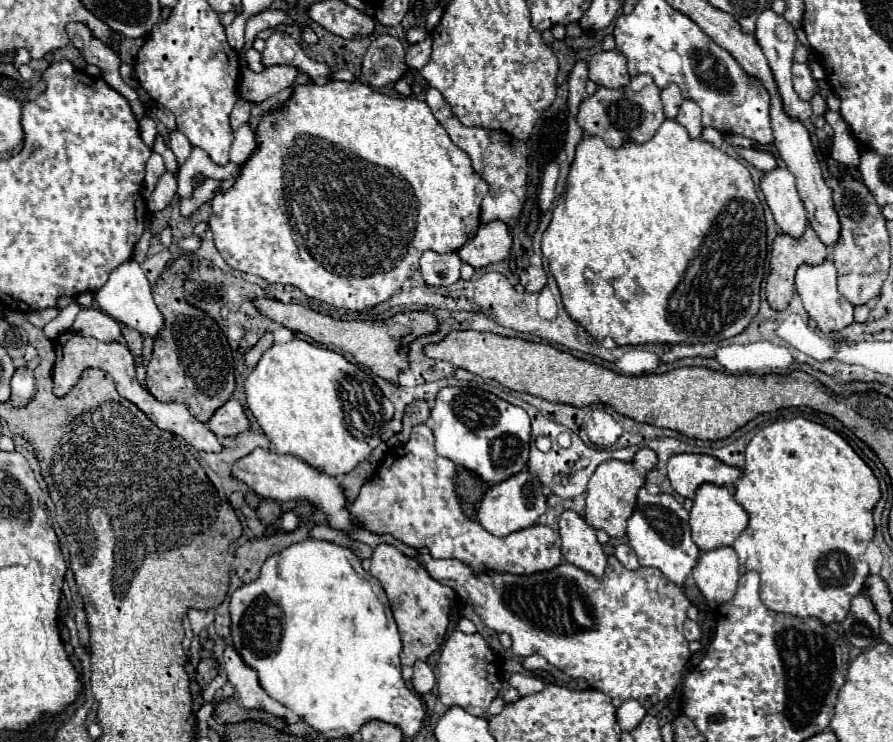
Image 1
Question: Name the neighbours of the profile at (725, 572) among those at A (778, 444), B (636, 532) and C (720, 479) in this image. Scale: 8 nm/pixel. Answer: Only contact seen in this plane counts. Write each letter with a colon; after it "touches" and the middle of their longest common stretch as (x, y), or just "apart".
A: touches (737, 559)
B: touches (695, 564)
C: apart

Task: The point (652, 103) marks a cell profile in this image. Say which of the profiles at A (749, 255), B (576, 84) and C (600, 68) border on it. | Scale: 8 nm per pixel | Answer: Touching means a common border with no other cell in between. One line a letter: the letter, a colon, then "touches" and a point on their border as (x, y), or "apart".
A: touches (626, 141)
B: touches (579, 105)
C: touches (615, 88)

